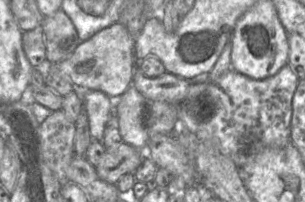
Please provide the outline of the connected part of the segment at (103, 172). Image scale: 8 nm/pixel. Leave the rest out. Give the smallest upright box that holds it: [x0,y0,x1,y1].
[95,142,145,184]

